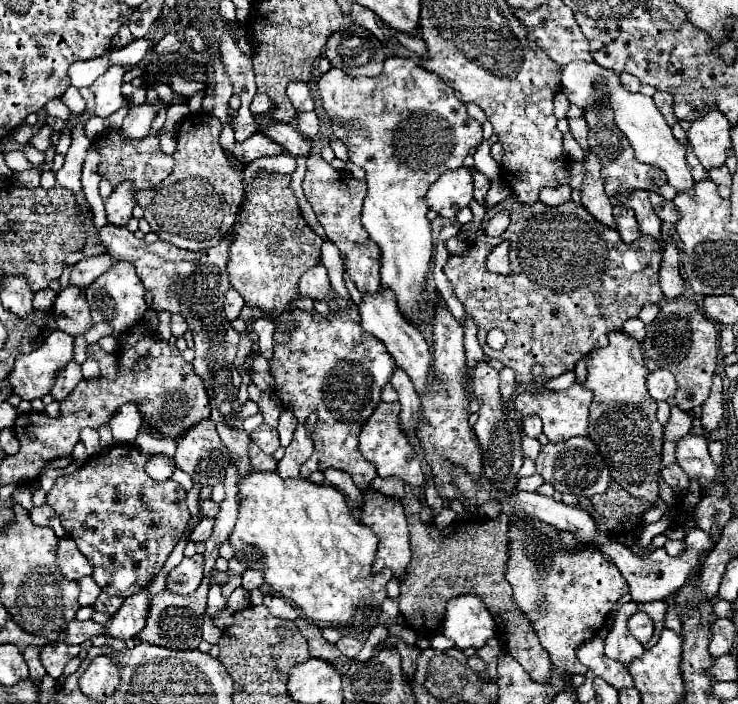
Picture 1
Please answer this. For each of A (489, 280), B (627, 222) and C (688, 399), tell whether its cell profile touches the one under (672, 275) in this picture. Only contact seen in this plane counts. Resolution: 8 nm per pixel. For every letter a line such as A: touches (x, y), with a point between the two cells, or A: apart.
A: touches (658, 273)
B: apart
C: touches (673, 299)

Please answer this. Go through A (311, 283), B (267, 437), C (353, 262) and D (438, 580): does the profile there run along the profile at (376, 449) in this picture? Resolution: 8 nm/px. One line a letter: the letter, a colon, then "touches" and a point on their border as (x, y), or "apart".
A: apart
B: apart
C: apart
D: touches (414, 486)

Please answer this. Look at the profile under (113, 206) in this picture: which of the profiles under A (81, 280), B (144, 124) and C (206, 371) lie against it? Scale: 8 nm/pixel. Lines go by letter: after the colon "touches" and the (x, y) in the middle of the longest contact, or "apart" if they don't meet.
A: apart
B: apart
C: touches (116, 225)

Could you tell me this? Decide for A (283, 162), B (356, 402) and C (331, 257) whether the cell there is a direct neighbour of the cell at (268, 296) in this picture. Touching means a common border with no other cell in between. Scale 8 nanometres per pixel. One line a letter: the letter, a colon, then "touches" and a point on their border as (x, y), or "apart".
A: touches (267, 172)
B: touches (279, 314)
C: touches (320, 250)

